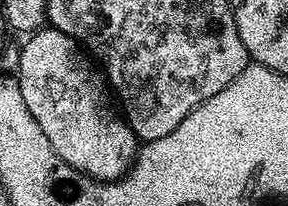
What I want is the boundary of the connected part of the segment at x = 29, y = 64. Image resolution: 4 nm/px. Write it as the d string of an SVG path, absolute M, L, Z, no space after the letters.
M47 25L33 32L27 39L30 40L23 45L22 52L18 55L16 82L20 93L24 93L24 105L28 105L28 111L32 113L32 117L36 117L40 129L44 129L44 137L48 137L52 149L56 149L58 156L68 165L94 179L113 181L122 178L134 166L140 150L140 140L126 124L125 118L109 107L111 96L95 64L84 54L77 39L60 33L55 27Z

